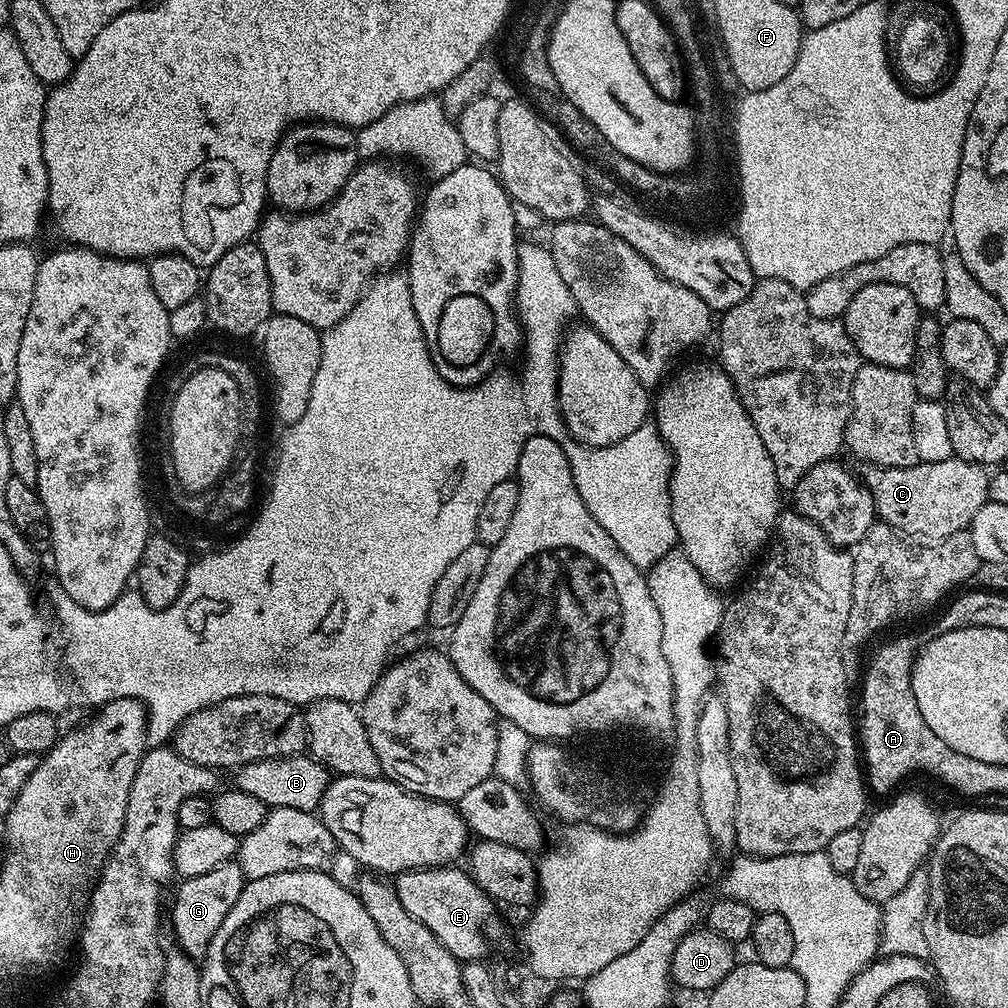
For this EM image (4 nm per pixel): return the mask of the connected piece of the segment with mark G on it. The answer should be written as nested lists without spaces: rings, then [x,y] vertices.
[[[230,859],[222,866],[214,866],[214,870],[209,870],[206,874],[198,874],[189,880],[181,879],[179,883],[180,889],[172,900],[171,931],[175,943],[185,954],[203,958],[218,926],[222,926],[222,918],[226,918],[226,914],[230,914],[230,906],[238,902],[238,894],[242,894],[246,877],[239,863]]]

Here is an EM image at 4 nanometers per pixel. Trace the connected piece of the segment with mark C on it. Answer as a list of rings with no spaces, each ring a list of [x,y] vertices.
[[[951,458],[940,462],[918,462],[905,468],[879,468],[877,464],[864,464],[861,469],[858,476],[872,495],[877,517],[897,532],[909,537],[920,536],[912,538],[924,542],[945,540],[950,534],[965,531],[971,525],[974,514],[989,503],[990,472],[982,464]]]

